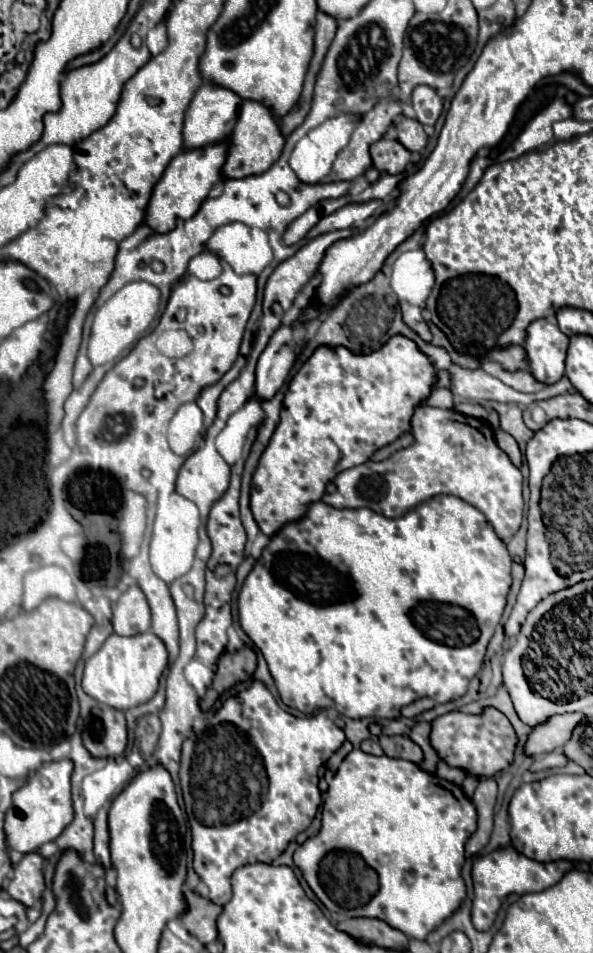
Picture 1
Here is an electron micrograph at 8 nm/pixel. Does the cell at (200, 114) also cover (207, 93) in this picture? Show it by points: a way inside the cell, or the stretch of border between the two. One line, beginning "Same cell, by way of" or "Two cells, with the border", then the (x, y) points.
Same cell, by way of (198, 98)

